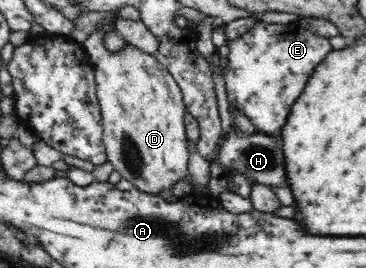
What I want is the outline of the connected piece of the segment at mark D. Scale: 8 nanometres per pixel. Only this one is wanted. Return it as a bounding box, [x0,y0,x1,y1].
[83,26,188,194]

